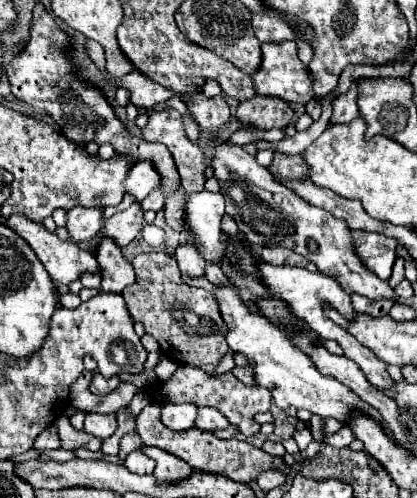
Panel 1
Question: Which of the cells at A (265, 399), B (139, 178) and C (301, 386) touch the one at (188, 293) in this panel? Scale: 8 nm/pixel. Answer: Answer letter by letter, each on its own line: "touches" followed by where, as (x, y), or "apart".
A: touches (196, 366)
B: apart
C: touches (223, 320)

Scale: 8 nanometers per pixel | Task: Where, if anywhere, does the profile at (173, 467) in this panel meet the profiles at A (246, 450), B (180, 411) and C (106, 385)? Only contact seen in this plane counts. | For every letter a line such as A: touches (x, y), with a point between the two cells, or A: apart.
A: touches (170, 454)
B: apart
C: apart

